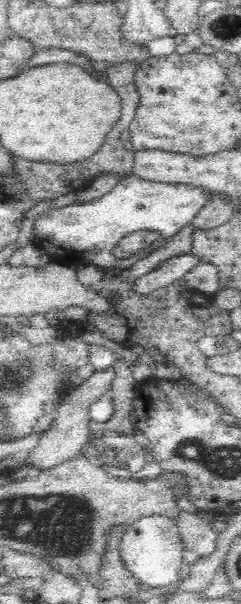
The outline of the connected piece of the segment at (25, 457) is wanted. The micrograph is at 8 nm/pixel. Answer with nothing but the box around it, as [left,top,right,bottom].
[21,367,116,474]

